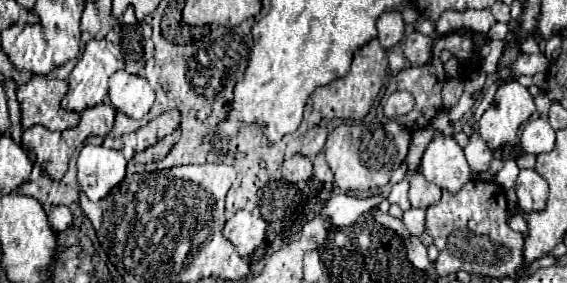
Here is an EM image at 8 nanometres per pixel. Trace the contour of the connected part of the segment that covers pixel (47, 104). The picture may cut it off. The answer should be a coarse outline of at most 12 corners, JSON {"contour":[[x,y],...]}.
{"contour":[[34,75],[18,87],[22,127],[64,131],[80,121],[60,101],[62,79]]}

